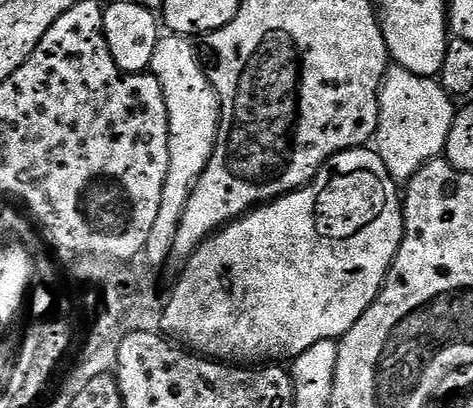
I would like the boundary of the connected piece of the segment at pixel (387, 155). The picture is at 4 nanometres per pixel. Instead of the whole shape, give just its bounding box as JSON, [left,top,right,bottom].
[373,66,456,182]

